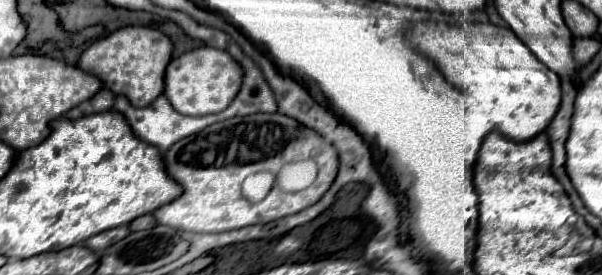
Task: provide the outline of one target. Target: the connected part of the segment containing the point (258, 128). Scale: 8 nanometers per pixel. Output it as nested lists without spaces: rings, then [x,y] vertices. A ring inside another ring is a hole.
[[[250,114],[230,118],[204,128],[200,134],[188,136],[164,152],[168,174],[184,188],[184,194],[174,202],[154,212],[156,220],[170,228],[188,232],[226,232],[252,224],[266,224],[290,214],[296,214],[318,202],[332,186],[338,174],[336,148],[316,130],[302,126],[290,116]],[[234,158],[234,160],[232,160]],[[312,158],[318,164],[318,178],[302,192],[270,192],[262,202],[250,202],[242,196],[242,182],[264,168],[282,168],[288,162]]]

